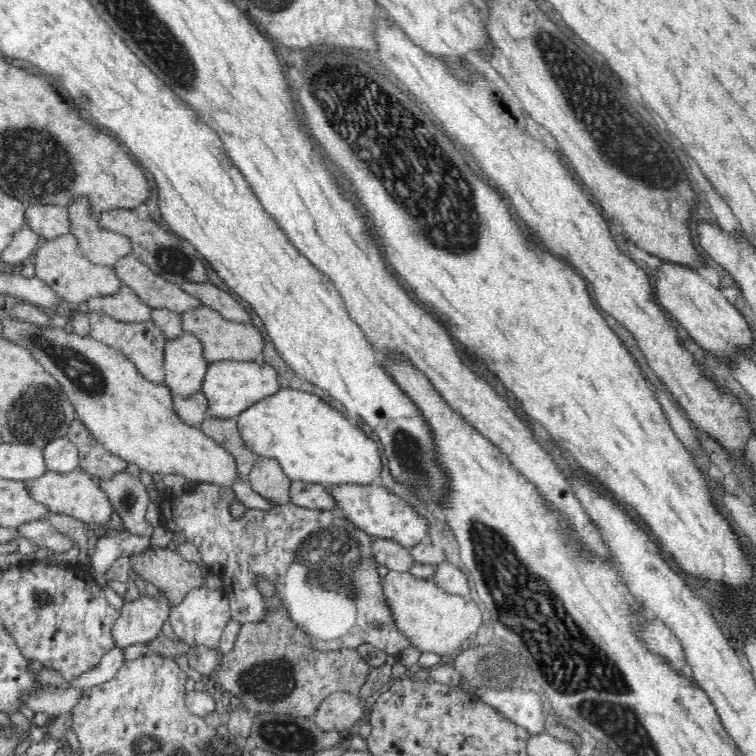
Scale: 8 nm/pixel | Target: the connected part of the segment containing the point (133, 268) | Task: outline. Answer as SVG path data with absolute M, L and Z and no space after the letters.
M132 254L117 259L112 268L118 280L128 286L140 301L152 308L166 308L181 313L202 305L177 283L159 277Z

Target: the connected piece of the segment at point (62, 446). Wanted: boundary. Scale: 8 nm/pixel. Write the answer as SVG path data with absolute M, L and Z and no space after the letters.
M67 437L50 441L42 450L47 471L68 473L81 467L77 446Z

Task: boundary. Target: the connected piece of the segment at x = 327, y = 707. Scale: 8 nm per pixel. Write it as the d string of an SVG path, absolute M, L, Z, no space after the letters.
M338 691L329 694L316 714L313 721L325 731L338 731L345 733L354 724L362 723L365 710L360 704L358 695Z

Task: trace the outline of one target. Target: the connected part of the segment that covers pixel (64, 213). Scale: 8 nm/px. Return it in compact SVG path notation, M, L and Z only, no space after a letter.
M42 203L25 205L25 222L28 222L32 233L45 239L58 238L62 234L72 235L67 207Z

